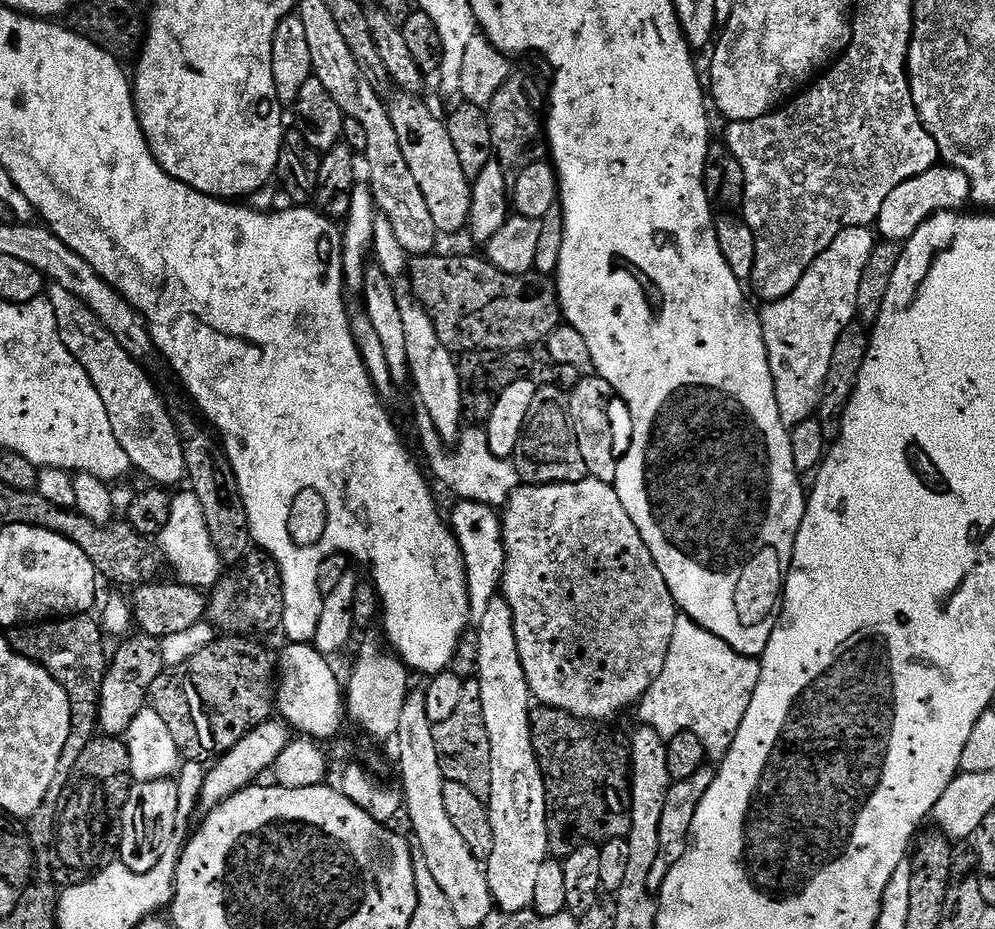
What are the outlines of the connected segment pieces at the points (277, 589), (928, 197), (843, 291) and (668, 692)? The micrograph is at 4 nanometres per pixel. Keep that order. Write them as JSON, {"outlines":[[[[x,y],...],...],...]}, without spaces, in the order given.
{"outlines":[[[[252,548],[241,557],[240,566],[240,572],[223,575],[210,590],[206,613],[209,621],[227,635],[259,636],[277,631],[284,620],[283,583],[277,563],[268,553]]],[[[937,166],[926,170],[926,174],[918,174],[902,186],[894,186],[892,193],[882,202],[880,219],[878,221],[879,235],[886,240],[907,242],[914,230],[922,226],[937,212],[955,212],[965,207],[964,203],[972,200],[972,183],[962,170],[951,166]]],[[[871,227],[847,228],[842,234],[838,234],[831,246],[809,266],[802,282],[798,282],[798,286],[794,286],[789,295],[781,300],[765,303],[760,312],[770,374],[774,378],[774,390],[778,398],[778,414],[782,414],[782,422],[789,430],[817,411],[830,370],[830,358],[834,358],[834,346],[842,330],[846,330],[846,326],[857,319],[858,286],[862,286],[862,270],[866,270],[866,262],[870,262],[870,254],[878,243],[874,232],[872,237],[872,232]]],[[[677,615],[666,666],[638,701],[639,723],[665,738],[695,729],[707,755],[719,762],[730,750],[746,710],[750,710],[750,698],[754,698],[759,681],[759,659],[743,656],[689,616]]]]}

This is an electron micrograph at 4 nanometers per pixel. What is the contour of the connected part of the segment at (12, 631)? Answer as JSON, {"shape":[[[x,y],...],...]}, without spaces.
{"shape":[[[88,614],[49,618],[43,622],[18,624],[7,629],[12,648],[35,664],[40,664],[66,690],[70,698],[70,736],[62,750],[60,772],[67,774],[78,762],[78,754],[97,735],[99,725],[99,695],[102,694],[104,675],[108,670],[109,653],[104,653],[105,633],[101,625]]]}

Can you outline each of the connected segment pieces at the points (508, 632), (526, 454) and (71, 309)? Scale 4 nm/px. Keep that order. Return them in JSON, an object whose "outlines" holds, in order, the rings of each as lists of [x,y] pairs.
{"outlines":[[[[493,599],[474,633],[475,675],[481,686],[482,718],[490,744],[490,796],[486,803],[490,830],[494,830],[494,850],[490,850],[486,861],[488,885],[499,910],[520,912],[534,904],[538,870],[550,856],[548,795],[530,734],[530,705],[534,697],[522,670],[522,658],[514,638],[514,618],[507,602]]],[[[554,385],[537,387],[534,403],[530,407],[514,455],[519,479],[524,484],[562,484],[582,480],[588,476],[588,467],[578,450],[576,431],[572,429],[572,418],[567,407],[560,403],[566,400],[566,392]]],[[[49,283],[46,288],[46,299],[54,310],[56,329],[60,332],[62,342],[66,350],[70,350],[73,358],[86,370],[90,382],[94,382],[94,390],[98,390],[98,398],[102,398],[102,406],[106,406],[106,414],[110,414],[110,426],[114,426],[114,438],[118,438],[118,446],[126,450],[126,458],[130,458],[133,469],[141,472],[148,480],[156,486],[169,486],[183,481],[186,476],[186,460],[184,458],[184,443],[180,441],[180,432],[176,429],[176,421],[173,413],[168,413],[162,397],[156,393],[152,380],[139,368],[138,360],[131,356],[119,344],[118,338],[114,336],[103,325],[103,323],[92,311],[90,306],[81,298],[70,294],[58,283]]]]}

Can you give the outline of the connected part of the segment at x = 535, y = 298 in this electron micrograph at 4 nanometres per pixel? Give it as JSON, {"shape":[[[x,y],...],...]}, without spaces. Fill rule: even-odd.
{"shape":[[[418,256],[411,261],[412,292],[425,314],[434,322],[442,346],[454,354],[482,352],[518,352],[535,344],[543,345],[548,336],[562,323],[560,299],[552,276],[541,276],[533,270],[524,275],[510,274],[495,268],[491,260],[480,256]]]}

